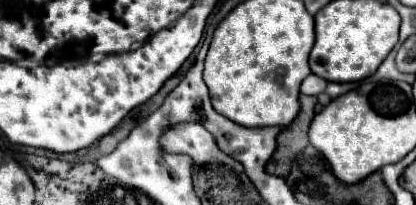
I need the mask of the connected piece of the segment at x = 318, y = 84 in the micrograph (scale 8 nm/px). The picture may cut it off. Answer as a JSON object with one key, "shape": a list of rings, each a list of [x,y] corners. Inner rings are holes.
{"shape":[[[309,75],[305,81],[303,81],[303,85],[301,85],[301,93],[303,95],[319,95],[319,93],[323,93],[325,91],[325,87],[327,87],[327,81],[325,79],[321,79],[321,77],[317,77],[317,75]]]}

